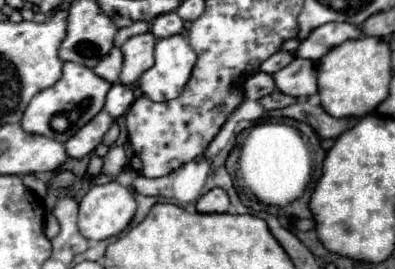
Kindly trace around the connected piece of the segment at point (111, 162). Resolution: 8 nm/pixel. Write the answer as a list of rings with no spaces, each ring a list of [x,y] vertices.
[[[114,145],[108,155],[104,157],[104,167],[102,167],[102,175],[108,175],[108,177],[116,177],[122,167],[126,163],[126,149],[124,147],[118,147]]]

